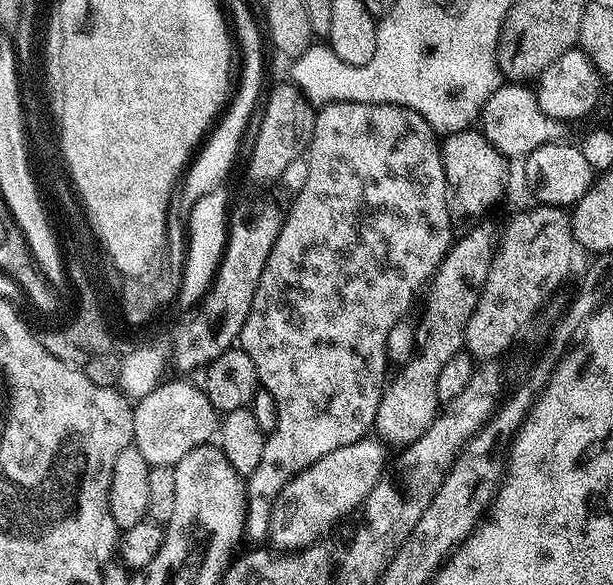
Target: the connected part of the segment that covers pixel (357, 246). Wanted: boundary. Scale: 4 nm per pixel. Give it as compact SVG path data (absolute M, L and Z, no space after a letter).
M330 102L316 113L311 142L305 153L306 160L307 179L304 180L303 187L296 192L291 207L286 207L283 227L269 252L269 260L265 260L265 272L261 272L257 292L253 292L251 311L237 339L238 345L249 356L249 360L253 360L257 368L260 387L267 390L277 404L277 424L275 429L267 434L265 452L261 452L261 464L257 464L257 468L253 468L253 472L245 478L247 488L245 534L248 539L251 537L255 541L252 543L255 544L262 543L259 541L262 538L264 541L268 537L273 506L285 484L289 484L289 480L293 480L305 468L321 460L321 456L329 456L329 452L345 444L353 444L372 433L377 408L381 404L385 383L388 381L387 342L390 340L390 334L400 325L401 320L406 319L403 317L410 312L411 305L415 302L415 293L419 289L422 291L434 278L435 271L443 263L443 258L451 249L453 241L453 233L451 234L453 207L449 201L441 142L434 128L417 112L388 102L381 104Z

